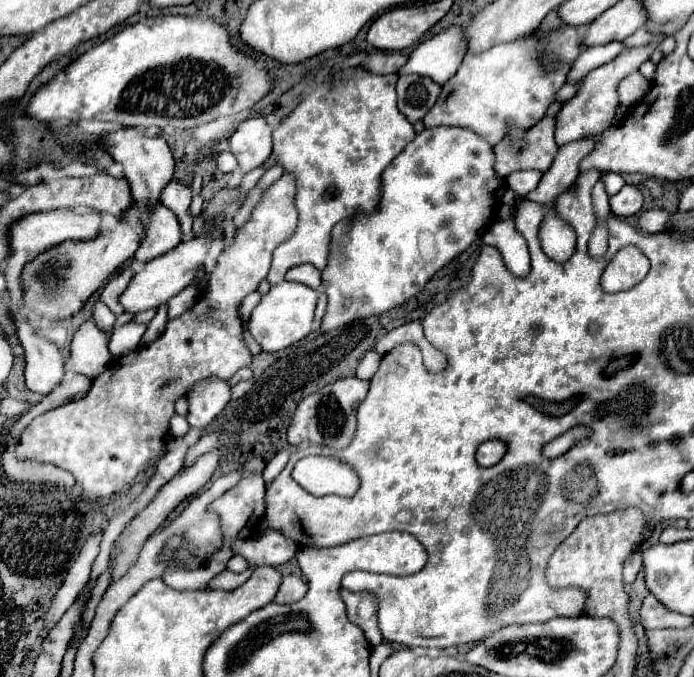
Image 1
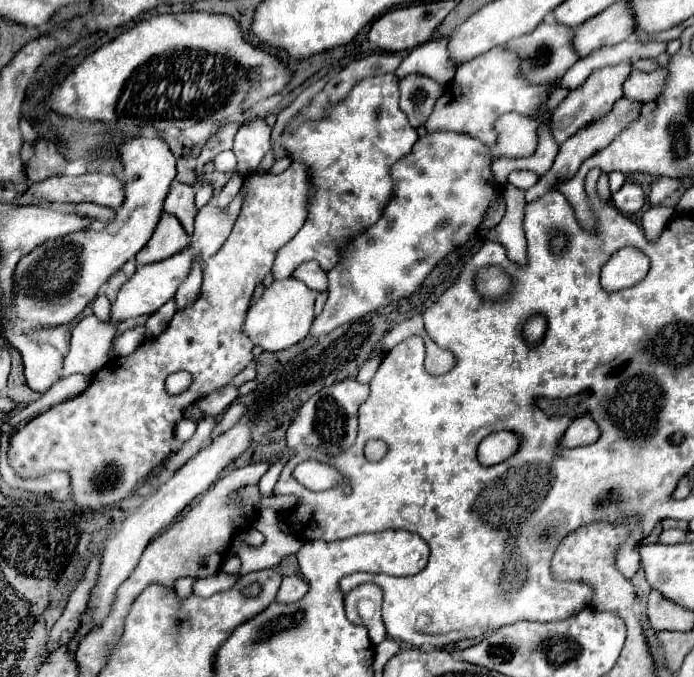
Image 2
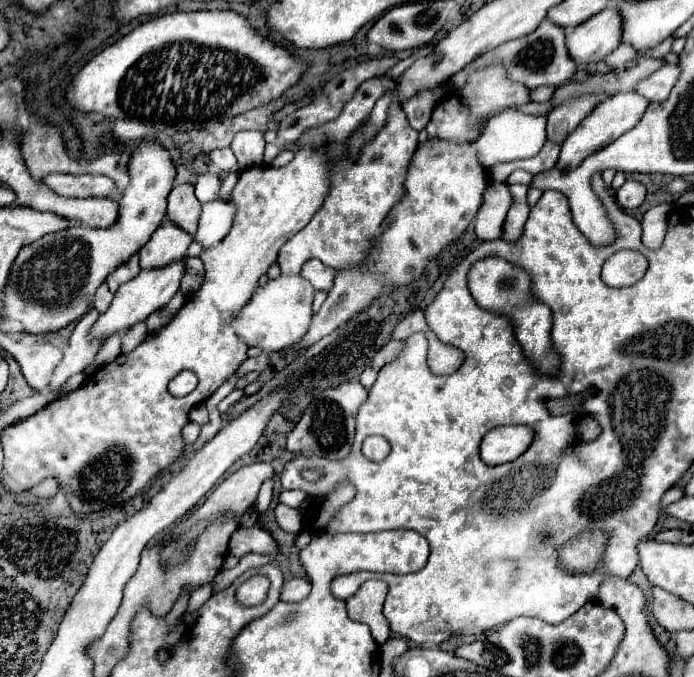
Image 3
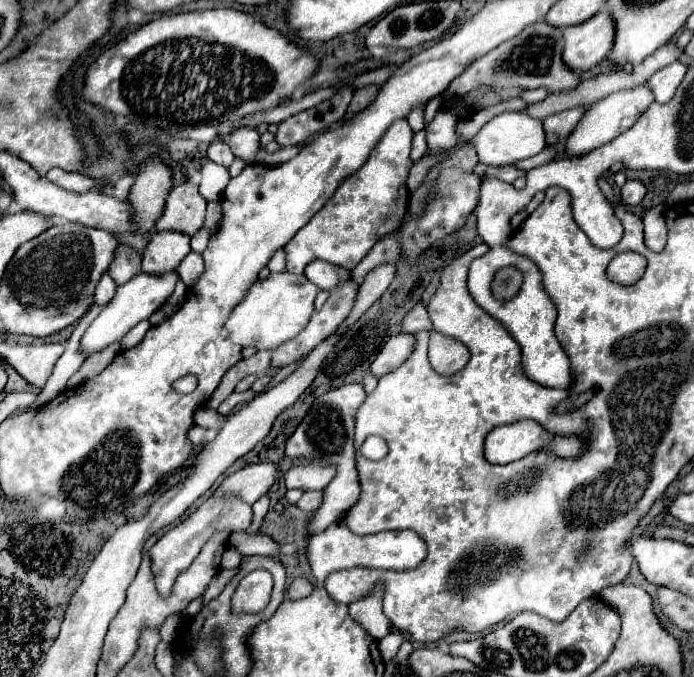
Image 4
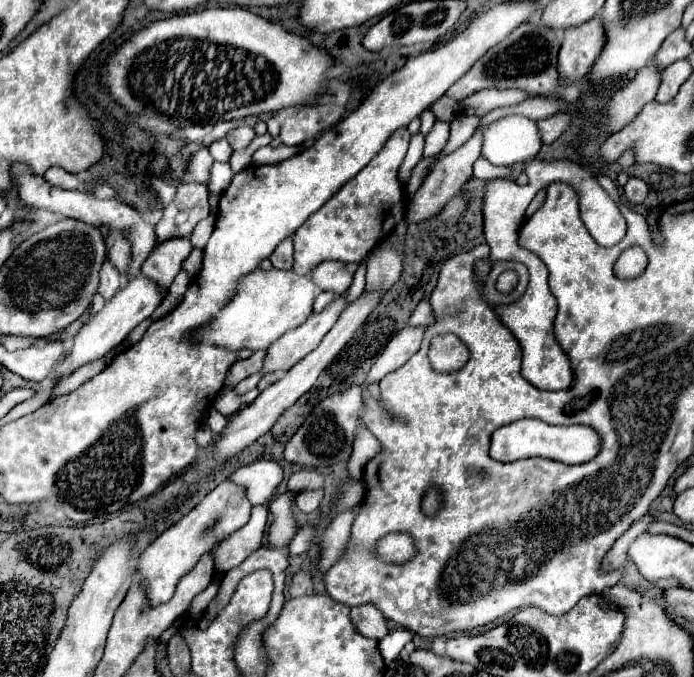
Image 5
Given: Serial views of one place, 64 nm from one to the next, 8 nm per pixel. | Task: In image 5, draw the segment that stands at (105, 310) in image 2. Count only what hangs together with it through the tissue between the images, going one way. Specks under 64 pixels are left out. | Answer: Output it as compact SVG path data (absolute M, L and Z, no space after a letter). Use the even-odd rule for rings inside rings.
M106 258L104 264L102 264L102 270L100 270L100 286L98 286L98 292L106 300L110 300L120 286L122 286L122 276L120 276L120 272L116 272L114 264L110 264L110 260Z

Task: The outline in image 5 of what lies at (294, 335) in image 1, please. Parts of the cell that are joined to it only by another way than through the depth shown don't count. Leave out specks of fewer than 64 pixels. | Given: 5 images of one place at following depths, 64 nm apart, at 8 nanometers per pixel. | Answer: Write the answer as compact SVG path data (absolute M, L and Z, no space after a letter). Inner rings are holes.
M256 268L254 272L238 280L236 292L228 300L228 304L214 316L212 322L204 324L204 328L198 328L192 334L192 340L216 344L234 352L244 348L266 350L288 330L294 330L304 324L304 320L312 314L312 302L316 294L318 288L308 276L298 276L292 270Z

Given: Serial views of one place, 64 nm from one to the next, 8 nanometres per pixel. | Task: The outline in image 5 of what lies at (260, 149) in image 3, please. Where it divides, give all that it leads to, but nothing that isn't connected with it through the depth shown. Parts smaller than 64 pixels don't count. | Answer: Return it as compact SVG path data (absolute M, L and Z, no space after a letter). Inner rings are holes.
M238 126L238 128L234 128L234 130L230 130L228 134L226 134L226 140L228 140L228 144L234 148L234 150L242 150L242 148L246 148L248 144L250 144L250 140L254 138L256 134L254 134L254 130L250 128L250 126Z

